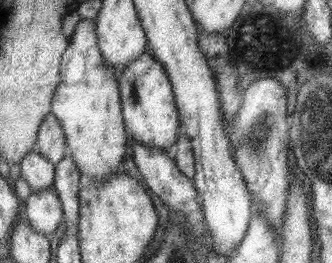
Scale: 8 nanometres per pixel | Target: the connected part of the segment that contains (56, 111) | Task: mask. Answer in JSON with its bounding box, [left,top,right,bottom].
[36,18,128,181]

